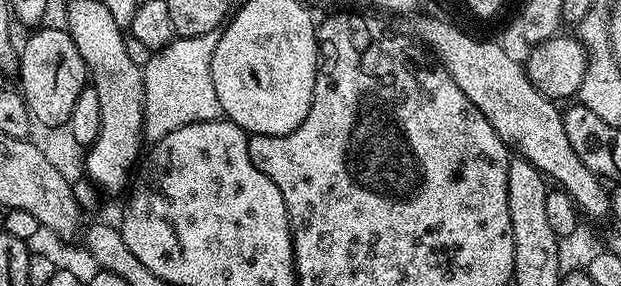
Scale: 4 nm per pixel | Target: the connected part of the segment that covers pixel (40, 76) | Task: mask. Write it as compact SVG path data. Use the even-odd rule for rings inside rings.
M41 26L33 30L24 43L24 52L20 55L19 90L24 96L33 120L44 127L63 128L74 105L78 102L78 93L89 86L90 76L78 45L74 45L72 36L67 30L56 27Z

